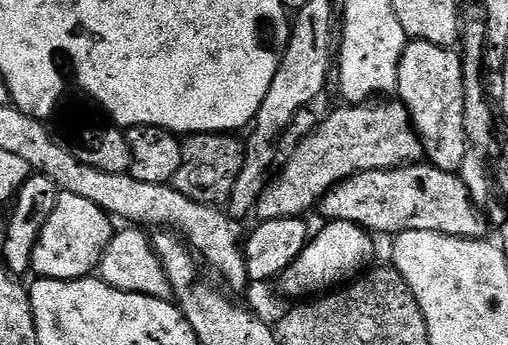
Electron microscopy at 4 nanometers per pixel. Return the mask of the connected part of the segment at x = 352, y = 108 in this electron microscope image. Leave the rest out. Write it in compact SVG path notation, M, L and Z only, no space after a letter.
M392 100L377 109L372 103L348 103L343 106L345 109L333 108L329 117L319 122L313 133L287 154L284 170L265 184L255 216L258 215L260 221L304 217L317 208L318 202L339 181L366 171L397 169L399 165L419 162L424 157L424 148L412 125L412 117L399 100Z

